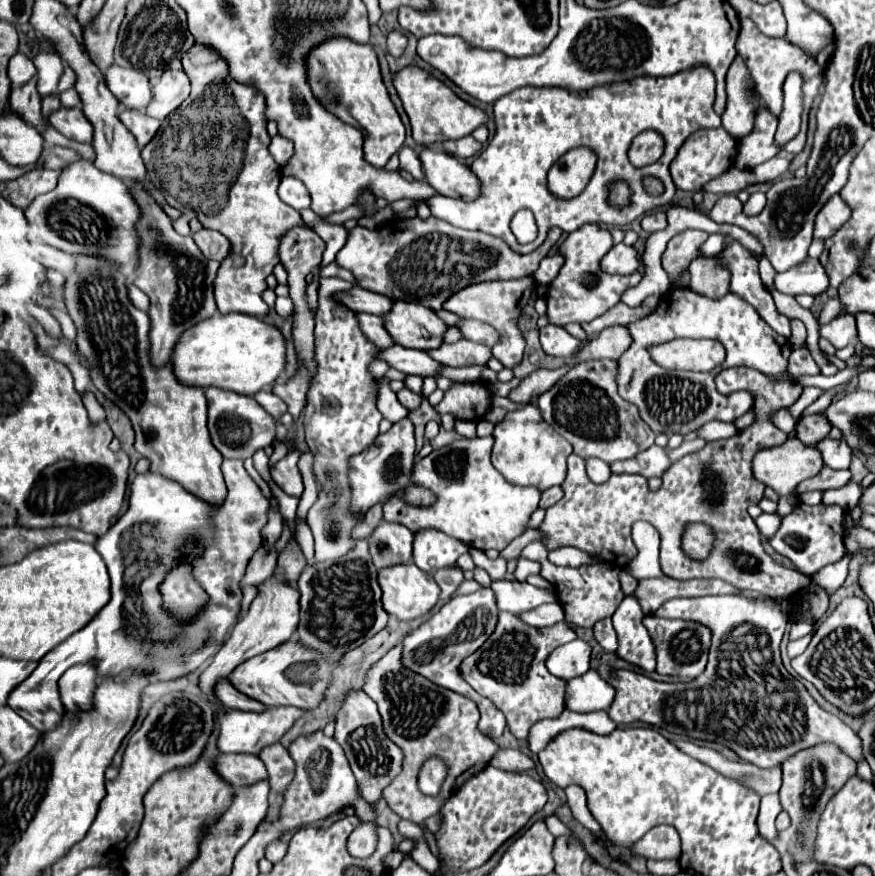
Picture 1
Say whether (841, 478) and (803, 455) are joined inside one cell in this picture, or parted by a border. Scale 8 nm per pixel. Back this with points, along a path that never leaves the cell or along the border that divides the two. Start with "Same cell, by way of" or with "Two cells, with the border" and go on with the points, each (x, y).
Two cells, with the border (798, 499), (796, 497), (793, 497), (793, 491), (796, 489), (796, 486), (799, 486), (800, 482), (803, 482), (808, 478), (816, 477), (825, 465)

